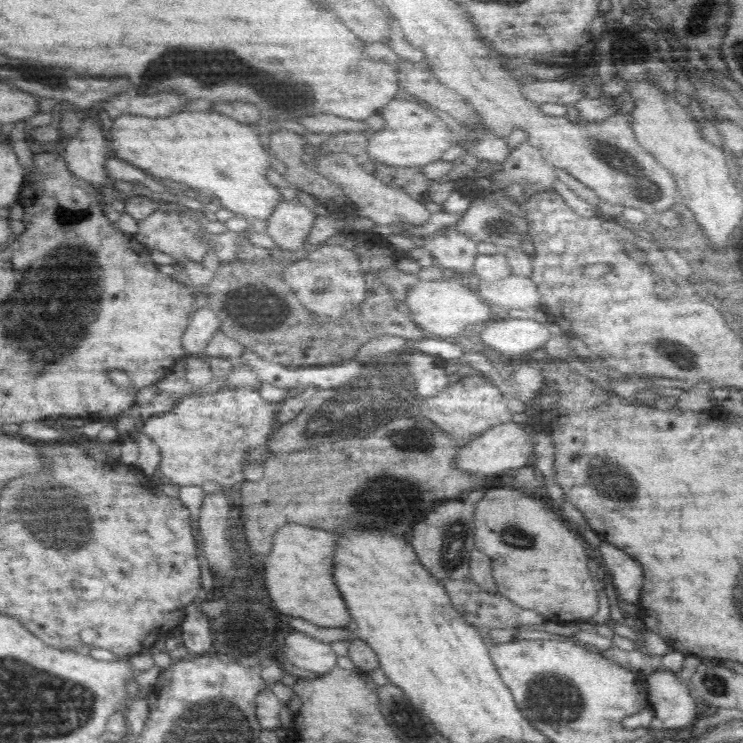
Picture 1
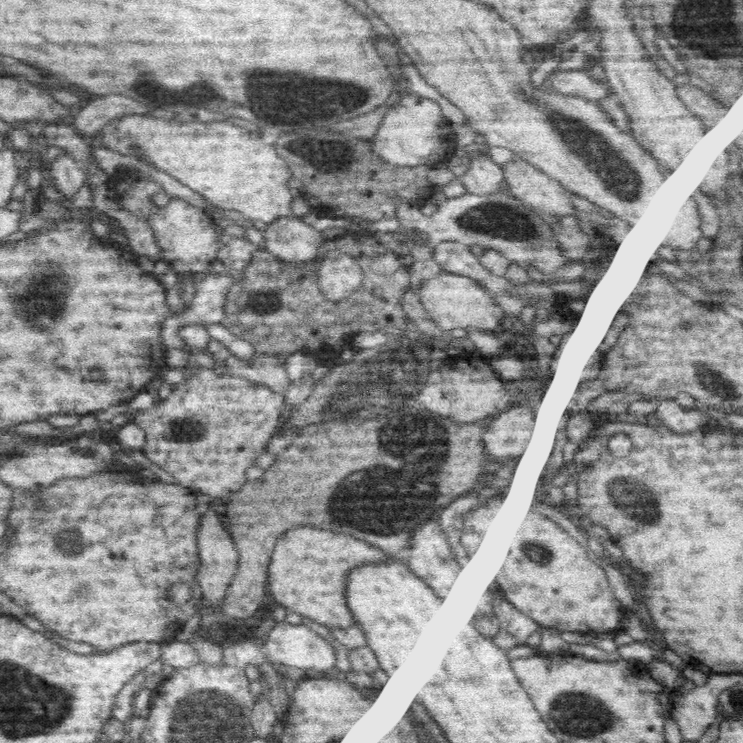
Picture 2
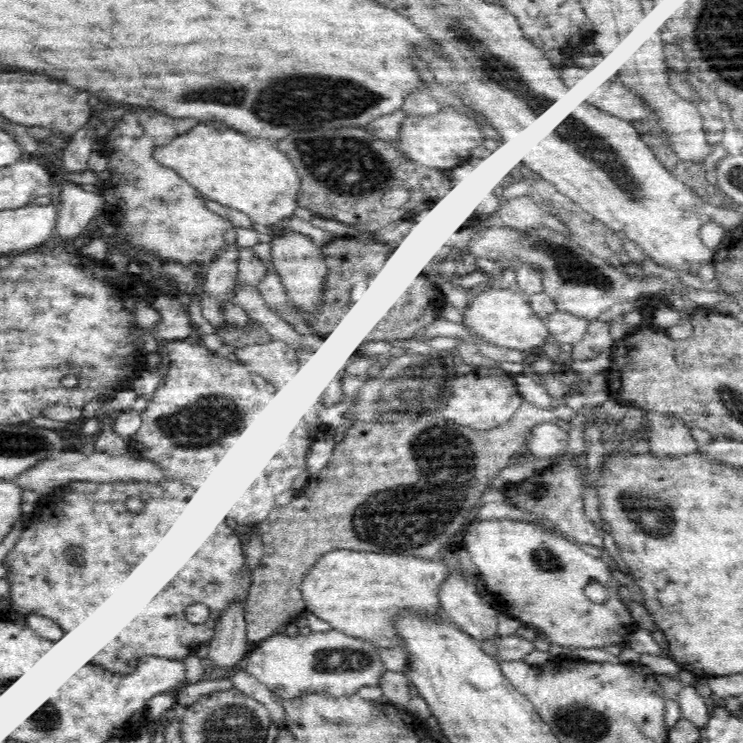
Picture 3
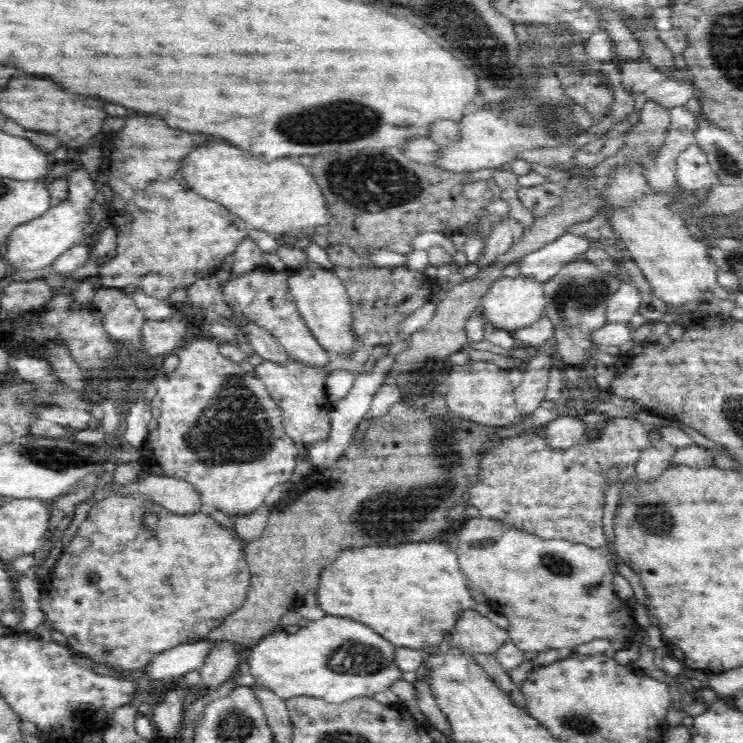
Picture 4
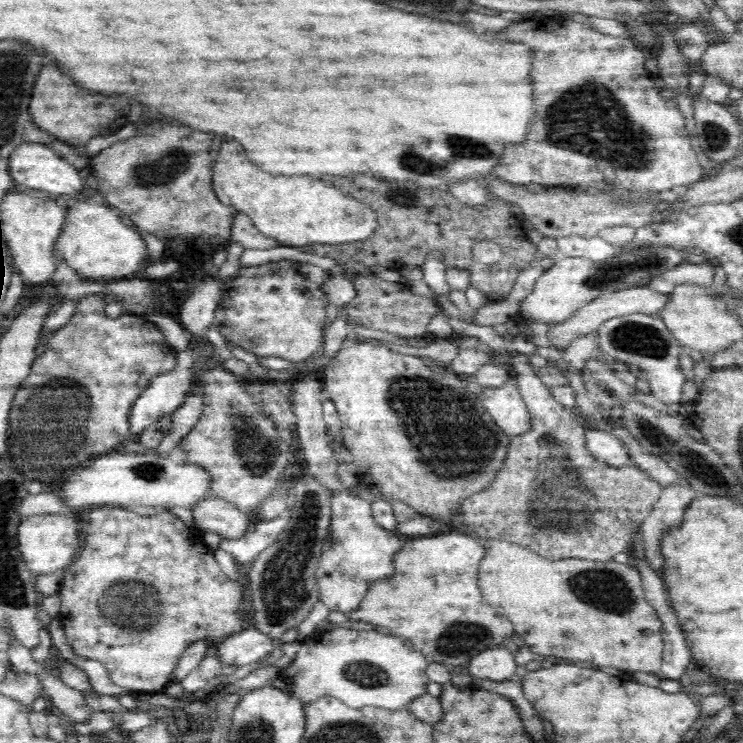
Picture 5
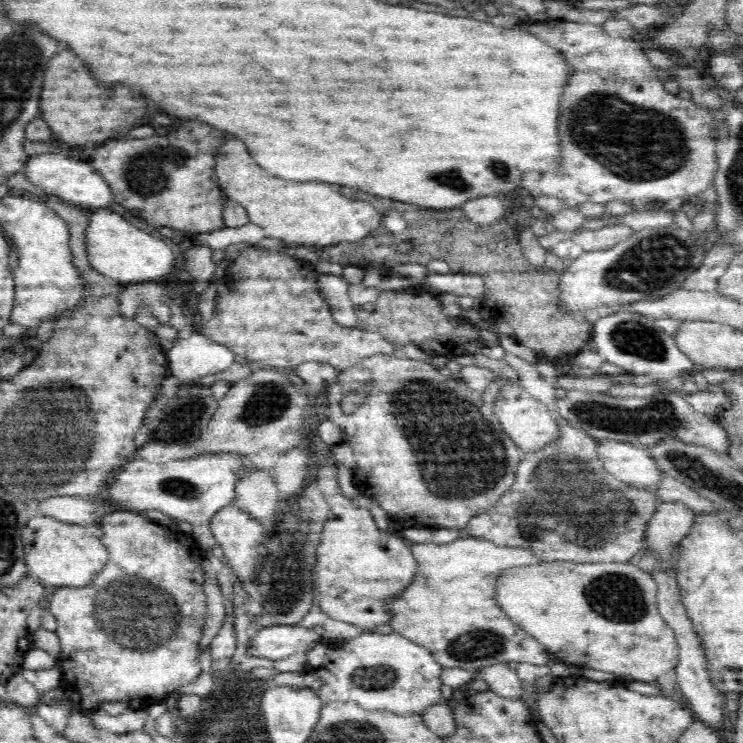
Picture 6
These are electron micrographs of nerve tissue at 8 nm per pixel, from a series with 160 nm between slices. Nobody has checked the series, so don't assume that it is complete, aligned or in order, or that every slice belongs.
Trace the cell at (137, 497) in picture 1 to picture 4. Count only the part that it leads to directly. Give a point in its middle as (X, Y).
(120, 594)

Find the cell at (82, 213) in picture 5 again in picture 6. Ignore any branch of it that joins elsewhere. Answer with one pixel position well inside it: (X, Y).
(114, 247)

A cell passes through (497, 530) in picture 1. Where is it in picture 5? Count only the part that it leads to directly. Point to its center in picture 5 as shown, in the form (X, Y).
(588, 611)

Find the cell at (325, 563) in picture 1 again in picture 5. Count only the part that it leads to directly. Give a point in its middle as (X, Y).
(436, 580)

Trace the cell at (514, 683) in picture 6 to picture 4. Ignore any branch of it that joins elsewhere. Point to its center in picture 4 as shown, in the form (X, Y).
(473, 633)

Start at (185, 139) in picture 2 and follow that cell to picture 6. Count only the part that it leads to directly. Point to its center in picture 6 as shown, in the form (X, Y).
(320, 216)

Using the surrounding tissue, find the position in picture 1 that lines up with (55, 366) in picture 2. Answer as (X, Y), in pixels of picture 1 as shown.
(65, 372)

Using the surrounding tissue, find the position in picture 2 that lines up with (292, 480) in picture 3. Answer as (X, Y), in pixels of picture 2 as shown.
(269, 463)

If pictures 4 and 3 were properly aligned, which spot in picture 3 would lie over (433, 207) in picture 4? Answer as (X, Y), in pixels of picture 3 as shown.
(423, 198)

